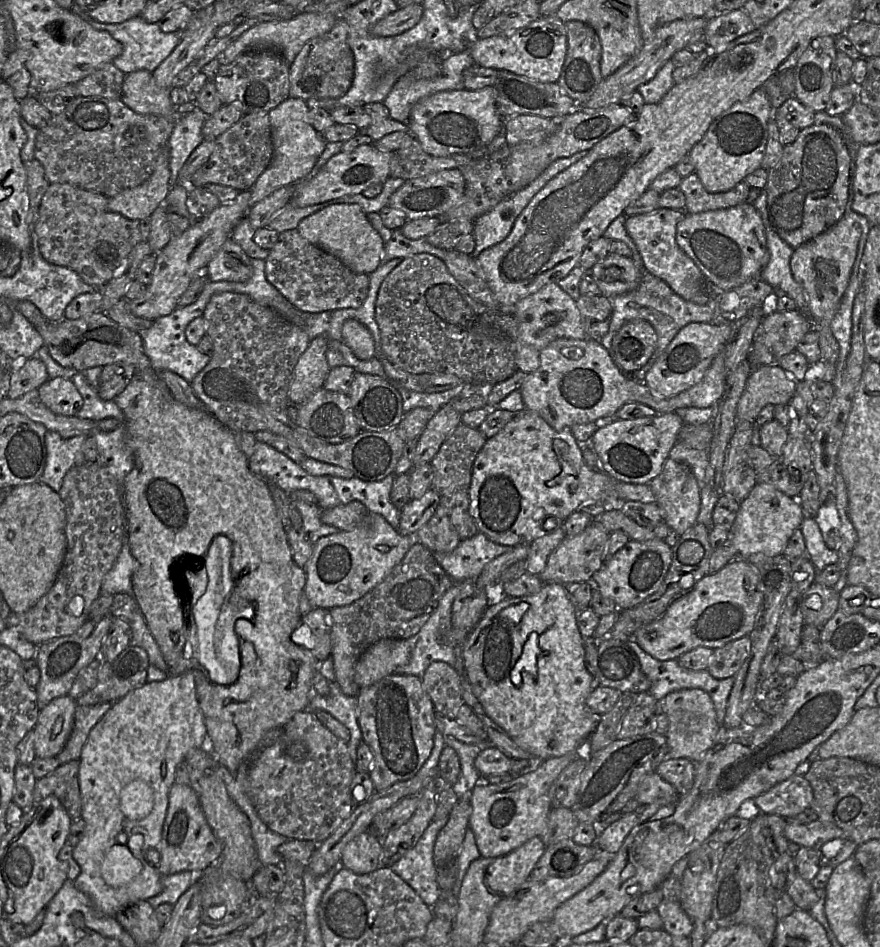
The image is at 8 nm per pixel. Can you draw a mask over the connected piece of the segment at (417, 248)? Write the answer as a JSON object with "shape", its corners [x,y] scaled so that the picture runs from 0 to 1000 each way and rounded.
{"shape":[[[455,242],[445,243],[443,253],[436,260],[433,279],[448,272],[460,273],[472,268],[491,268],[505,276],[508,264],[490,259],[484,251],[464,252]]]}

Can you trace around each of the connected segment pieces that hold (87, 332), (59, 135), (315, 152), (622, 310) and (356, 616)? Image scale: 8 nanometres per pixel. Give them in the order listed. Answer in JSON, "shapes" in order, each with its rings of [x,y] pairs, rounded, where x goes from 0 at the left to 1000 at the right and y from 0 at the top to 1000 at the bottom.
{"shapes":[[[[114,327],[90,337],[72,336],[67,339],[55,339],[42,343],[40,347],[49,357],[50,365],[55,367],[58,377],[72,388],[89,393],[133,382],[152,385],[155,394],[172,386],[158,352],[133,342]]],[[[89,101],[70,119],[59,121],[55,131],[43,137],[39,165],[48,173],[57,194],[77,193],[126,209],[160,195],[172,186],[177,167],[182,158],[191,154],[198,133],[199,128],[186,124],[152,118],[138,105]]],[[[331,102],[305,117],[310,165],[305,176],[283,200],[284,220],[322,196],[334,195],[348,188],[367,162],[372,150],[349,127],[350,117],[351,113],[344,105]]],[[[705,227],[701,229],[686,245],[685,249],[697,254],[707,254],[718,266],[718,275],[727,285],[728,296],[725,303],[710,310],[695,314],[697,329],[693,344],[690,353],[684,357],[682,362],[691,371],[693,371],[694,360],[701,350],[714,339],[733,338],[743,346],[747,353],[747,364],[743,373],[740,375],[734,384],[715,396],[725,403],[732,403],[734,394],[740,390],[747,378],[752,374],[761,361],[767,357],[769,352],[783,341],[807,341],[810,336],[809,319],[803,322],[794,322],[784,318],[780,318],[770,313],[756,298],[736,287],[731,279],[728,269],[717,250],[714,248],[710,234],[713,229]]],[[[472,570],[434,615],[399,638],[374,643],[375,694],[378,698],[381,720],[388,730],[405,736],[409,725],[403,721],[402,711],[411,690],[433,675],[464,675],[474,669],[515,615],[495,592],[493,584]]]]}

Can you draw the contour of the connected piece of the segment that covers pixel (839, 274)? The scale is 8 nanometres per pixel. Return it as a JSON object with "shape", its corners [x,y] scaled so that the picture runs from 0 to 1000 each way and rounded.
{"shape":[[[957,229],[943,242],[902,263],[898,275],[900,290],[910,302],[918,320],[924,347],[931,352],[933,379],[948,385],[952,380],[953,364],[943,348],[943,340],[964,303],[977,249],[976,237]]]}

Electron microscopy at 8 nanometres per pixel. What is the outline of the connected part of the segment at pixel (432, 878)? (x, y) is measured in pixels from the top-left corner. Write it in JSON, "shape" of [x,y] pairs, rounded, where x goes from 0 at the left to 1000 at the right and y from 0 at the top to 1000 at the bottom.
{"shape":[[[510,862],[491,866],[472,893],[442,914],[488,958],[494,955],[500,945],[492,910],[493,891],[509,864]]]}

